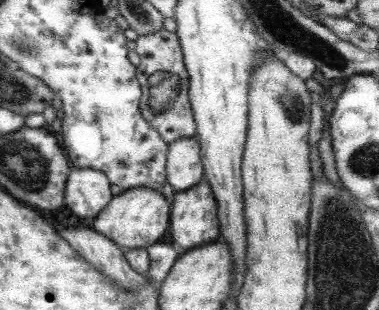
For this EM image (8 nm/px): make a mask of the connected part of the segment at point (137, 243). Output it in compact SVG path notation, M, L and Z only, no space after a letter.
M136 187L134 190L124 190L116 194L93 220L96 231L102 232L109 239L115 241L124 249L146 249L158 241L171 227L170 223L170 200L161 191L150 187Z

